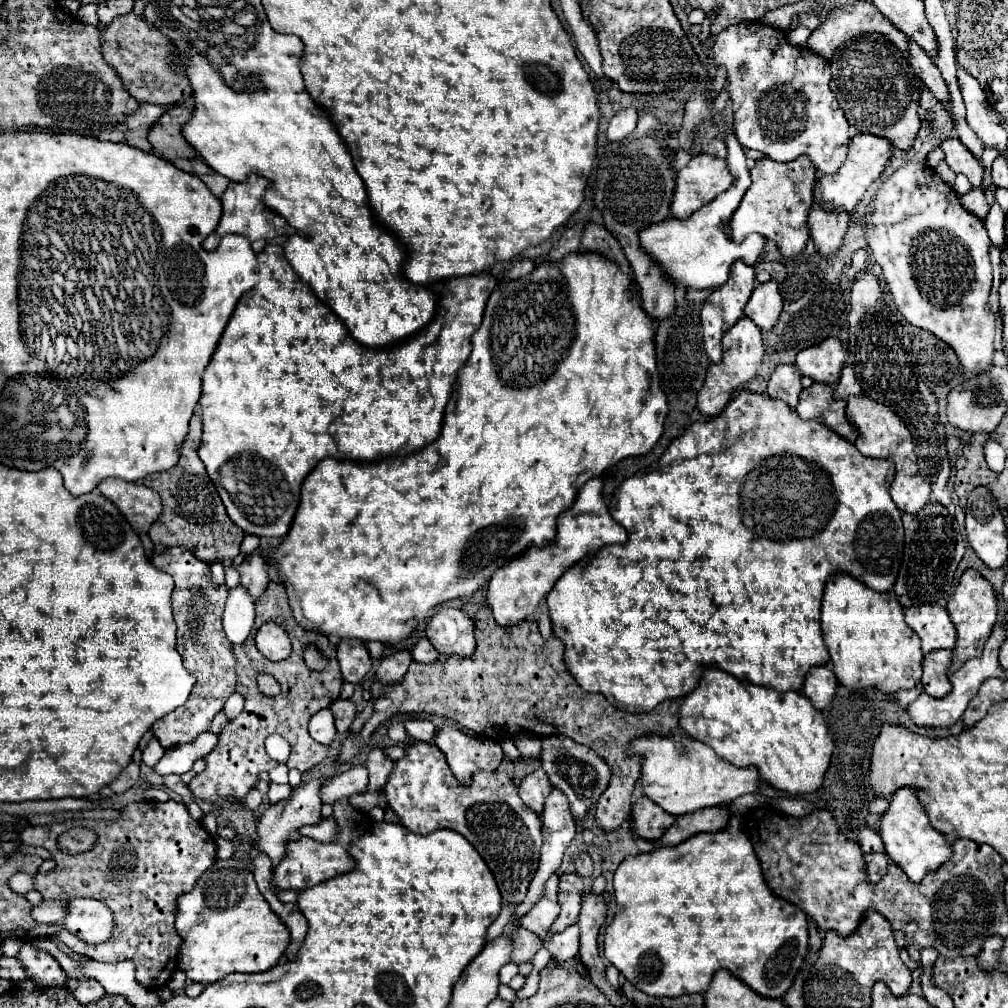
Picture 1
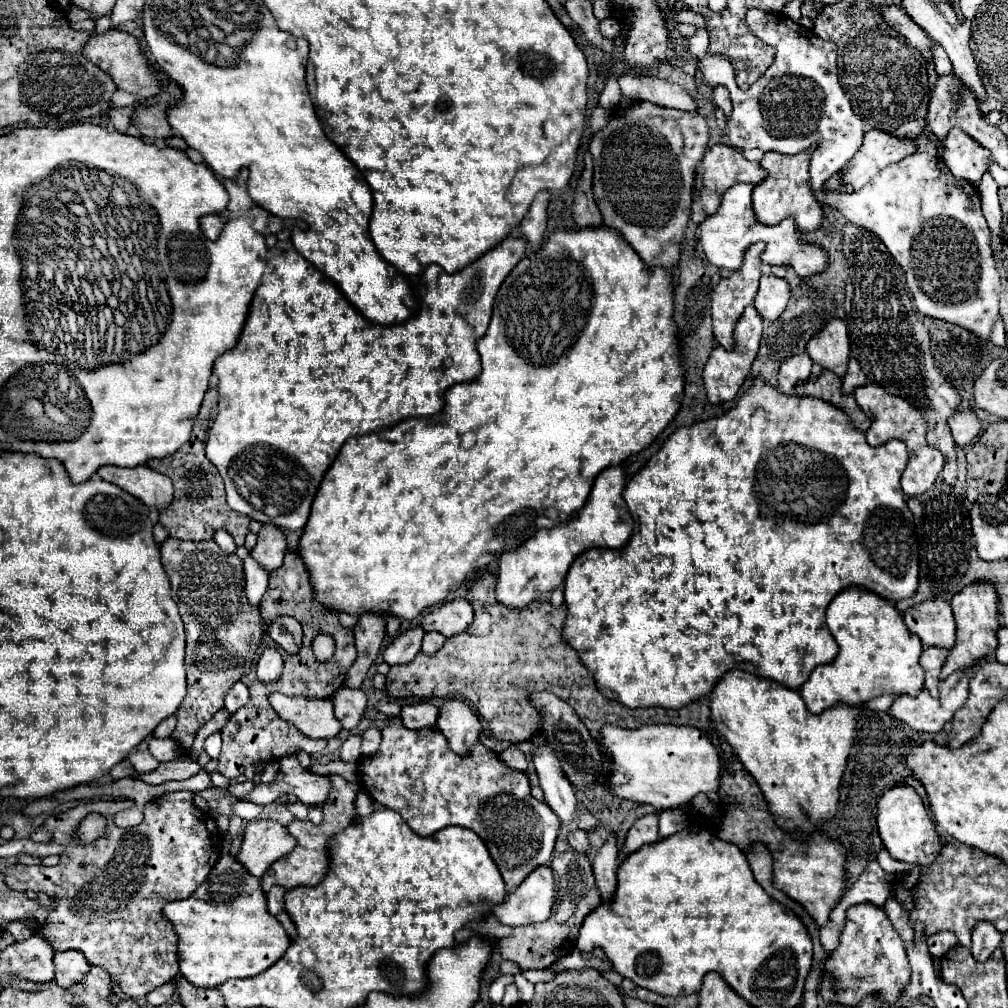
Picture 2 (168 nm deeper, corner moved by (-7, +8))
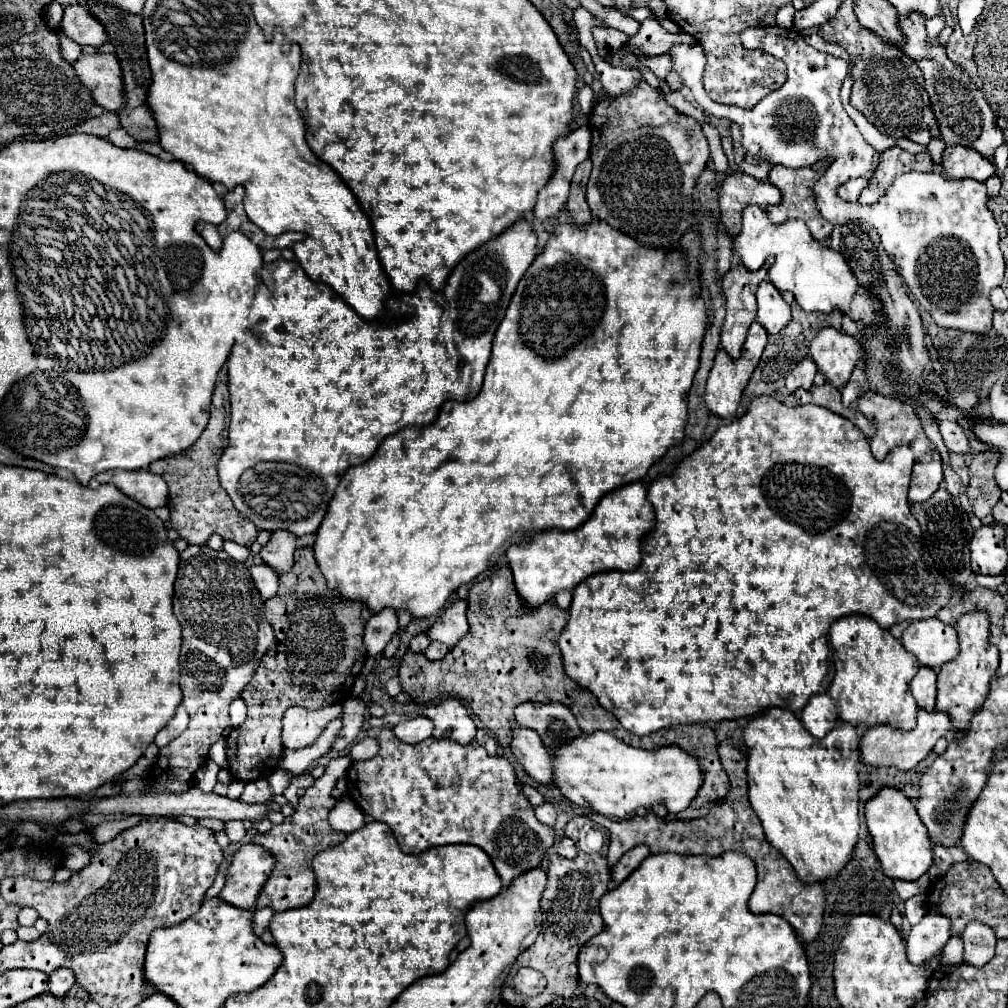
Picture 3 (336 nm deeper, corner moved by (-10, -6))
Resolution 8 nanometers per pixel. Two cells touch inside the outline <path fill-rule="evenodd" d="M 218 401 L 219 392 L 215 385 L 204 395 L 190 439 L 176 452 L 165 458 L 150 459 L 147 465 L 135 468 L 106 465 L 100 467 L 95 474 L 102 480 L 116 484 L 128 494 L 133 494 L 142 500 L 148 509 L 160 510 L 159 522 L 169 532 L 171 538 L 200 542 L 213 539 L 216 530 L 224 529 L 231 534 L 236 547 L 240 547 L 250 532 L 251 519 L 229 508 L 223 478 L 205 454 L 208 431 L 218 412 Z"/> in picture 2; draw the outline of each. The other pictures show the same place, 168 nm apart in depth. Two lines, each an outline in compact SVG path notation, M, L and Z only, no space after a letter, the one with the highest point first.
M215 385L209 388L204 395L188 442L165 458L150 459L147 466L160 474L169 476L172 482L172 502L159 515L159 522L169 532L171 538L200 542L213 539L216 530L224 529L231 534L236 547L240 547L245 543L244 538L250 532L251 519L249 516L243 516L229 508L223 478L214 464L208 461L205 454L208 431L218 412L218 401L219 392Z
M106 465L95 472L102 480L116 484L133 494L150 508L164 510L173 499L173 485L169 476L152 470L147 465L126 468Z

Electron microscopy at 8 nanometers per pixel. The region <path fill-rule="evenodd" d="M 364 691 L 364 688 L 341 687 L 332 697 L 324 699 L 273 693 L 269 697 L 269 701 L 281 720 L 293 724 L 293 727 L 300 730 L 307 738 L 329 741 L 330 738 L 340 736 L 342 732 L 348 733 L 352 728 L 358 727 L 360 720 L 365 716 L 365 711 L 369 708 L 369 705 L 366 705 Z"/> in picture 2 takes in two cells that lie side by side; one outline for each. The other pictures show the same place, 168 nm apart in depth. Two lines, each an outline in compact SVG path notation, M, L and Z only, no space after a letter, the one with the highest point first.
M341 687L330 697L333 702L334 715L346 733L358 727L360 720L365 716L365 711L369 708L369 705L366 705L364 691L364 688Z
M273 693L269 697L269 701L281 720L293 724L293 727L300 730L307 738L329 741L330 738L340 736L340 734L344 732L340 722L338 722L334 715L333 702L330 698L319 699L302 695Z

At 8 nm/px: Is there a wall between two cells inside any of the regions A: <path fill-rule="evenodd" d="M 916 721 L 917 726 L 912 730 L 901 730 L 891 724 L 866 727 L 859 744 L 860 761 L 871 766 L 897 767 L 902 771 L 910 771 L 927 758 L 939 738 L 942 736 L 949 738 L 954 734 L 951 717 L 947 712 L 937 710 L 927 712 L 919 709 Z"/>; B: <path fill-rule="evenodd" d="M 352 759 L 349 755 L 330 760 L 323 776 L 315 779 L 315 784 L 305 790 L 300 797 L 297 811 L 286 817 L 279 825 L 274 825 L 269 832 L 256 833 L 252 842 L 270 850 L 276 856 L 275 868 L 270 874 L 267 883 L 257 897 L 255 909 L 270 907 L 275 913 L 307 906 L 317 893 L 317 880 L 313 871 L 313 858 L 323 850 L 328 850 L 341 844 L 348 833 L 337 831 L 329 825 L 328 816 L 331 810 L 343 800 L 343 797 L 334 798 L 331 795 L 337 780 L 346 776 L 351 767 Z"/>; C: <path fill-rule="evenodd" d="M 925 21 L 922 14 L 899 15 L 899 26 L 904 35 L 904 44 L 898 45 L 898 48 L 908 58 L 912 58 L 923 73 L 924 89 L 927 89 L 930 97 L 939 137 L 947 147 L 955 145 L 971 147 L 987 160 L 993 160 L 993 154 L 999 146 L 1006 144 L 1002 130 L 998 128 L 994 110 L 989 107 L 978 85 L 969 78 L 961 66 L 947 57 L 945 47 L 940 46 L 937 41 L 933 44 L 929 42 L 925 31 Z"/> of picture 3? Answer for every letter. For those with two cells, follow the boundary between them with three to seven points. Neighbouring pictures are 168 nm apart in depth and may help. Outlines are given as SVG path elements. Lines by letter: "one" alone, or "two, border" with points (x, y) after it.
A: one
B: one
C: one

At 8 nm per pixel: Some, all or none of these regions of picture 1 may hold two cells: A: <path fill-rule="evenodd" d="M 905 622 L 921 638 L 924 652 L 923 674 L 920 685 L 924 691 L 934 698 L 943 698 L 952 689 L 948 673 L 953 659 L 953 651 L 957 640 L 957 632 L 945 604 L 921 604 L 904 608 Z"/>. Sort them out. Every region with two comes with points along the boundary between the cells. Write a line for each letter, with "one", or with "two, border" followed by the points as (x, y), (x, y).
A: two, border (951, 650), (941, 648), (924, 655)

